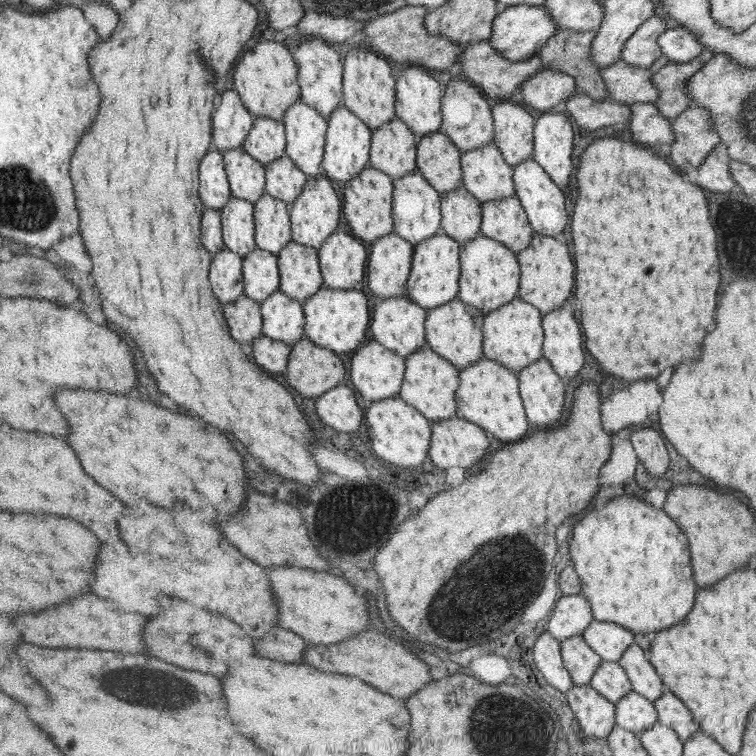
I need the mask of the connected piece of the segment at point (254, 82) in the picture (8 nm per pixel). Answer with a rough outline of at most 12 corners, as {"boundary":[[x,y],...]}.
{"boundary":[[260,42],[228,82],[254,117],[283,121],[300,100],[296,58]]}

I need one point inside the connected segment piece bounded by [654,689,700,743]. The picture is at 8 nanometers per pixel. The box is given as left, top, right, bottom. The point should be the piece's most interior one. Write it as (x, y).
(672, 712)

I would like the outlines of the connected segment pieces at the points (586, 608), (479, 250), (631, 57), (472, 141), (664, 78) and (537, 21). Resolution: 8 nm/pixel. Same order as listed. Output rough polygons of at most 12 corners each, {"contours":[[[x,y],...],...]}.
{"contours":[[[581,593],[550,604],[546,630],[559,641],[582,635],[593,621]],[[482,235],[461,254],[461,301],[488,314],[516,297],[513,249]],[[653,15],[625,42],[621,60],[645,68],[663,55],[670,20]],[[453,78],[442,99],[442,132],[463,151],[494,140],[490,104]],[[699,57],[668,62],[651,78],[654,104],[672,120],[693,105],[685,84]],[[541,5],[501,7],[493,47],[525,61],[560,30]]]}

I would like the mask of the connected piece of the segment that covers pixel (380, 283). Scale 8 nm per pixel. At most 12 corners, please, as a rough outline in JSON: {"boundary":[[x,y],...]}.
{"boundary":[[394,232],[371,244],[368,288],[406,294],[412,244]]}

